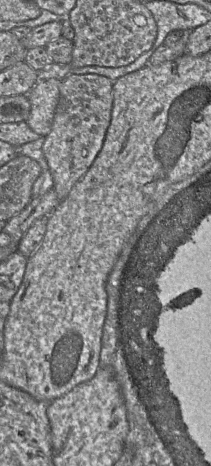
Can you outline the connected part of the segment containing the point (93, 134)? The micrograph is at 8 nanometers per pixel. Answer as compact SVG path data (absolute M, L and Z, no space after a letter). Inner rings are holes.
M70 74L61 81L52 128L42 146L59 202L88 171L103 146L111 121L113 83L98 74Z

